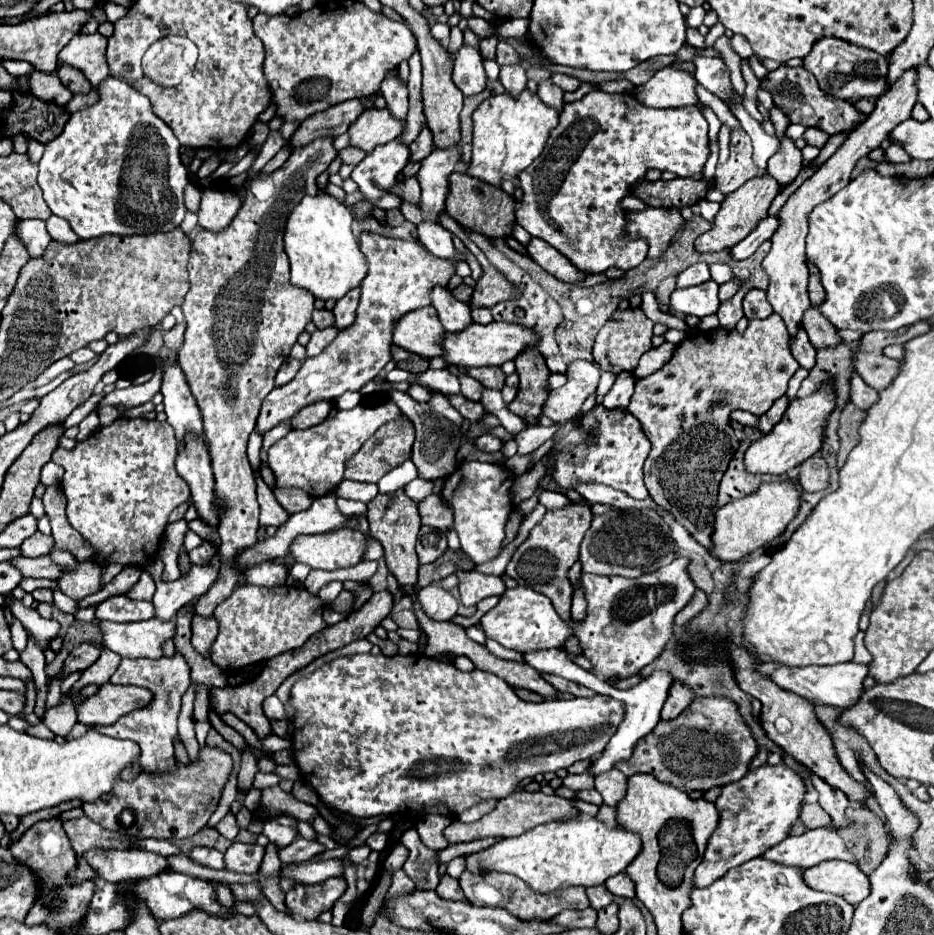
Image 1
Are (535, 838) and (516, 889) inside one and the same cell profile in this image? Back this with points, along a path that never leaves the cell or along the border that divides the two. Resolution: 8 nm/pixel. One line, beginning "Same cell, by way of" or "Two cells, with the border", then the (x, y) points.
Two cells, with the border (494, 872), (515, 875), (535, 892), (544, 894)

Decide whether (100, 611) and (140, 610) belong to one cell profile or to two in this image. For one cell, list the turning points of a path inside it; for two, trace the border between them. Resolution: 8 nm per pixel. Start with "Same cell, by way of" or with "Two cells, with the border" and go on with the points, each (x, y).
Same cell, by way of (120, 616)

